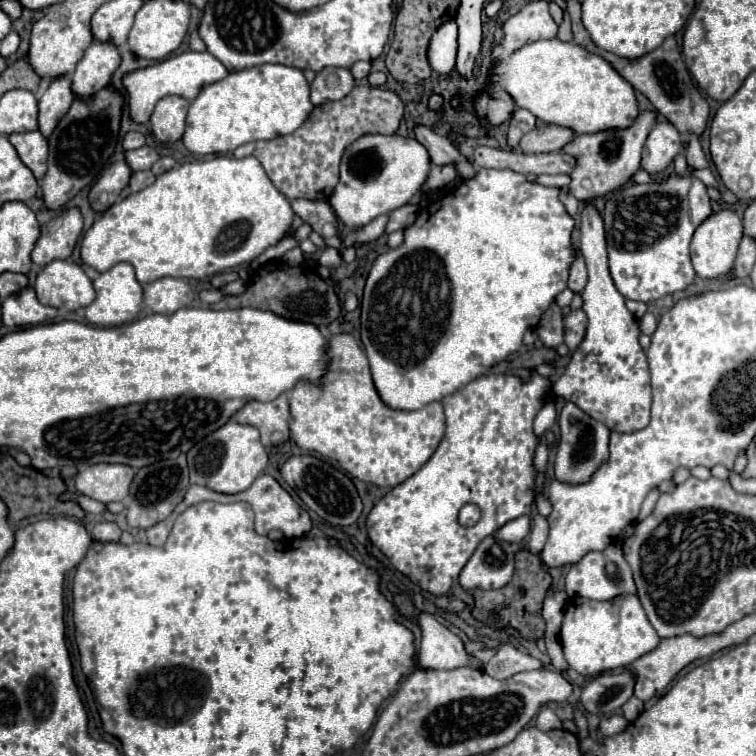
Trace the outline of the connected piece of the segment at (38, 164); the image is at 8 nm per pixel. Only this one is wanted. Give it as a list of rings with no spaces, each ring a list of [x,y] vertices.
[[[23,132],[23,134],[11,134],[9,142],[19,152],[19,158],[25,162],[25,166],[31,168],[31,172],[41,178],[47,170],[47,140],[45,136],[35,132]]]

